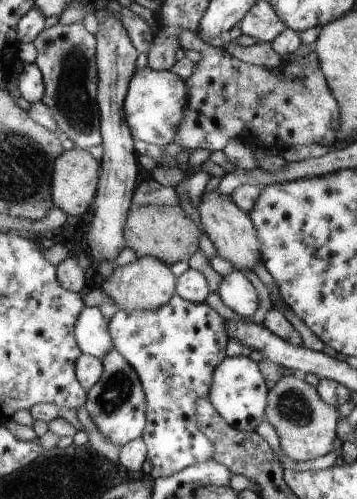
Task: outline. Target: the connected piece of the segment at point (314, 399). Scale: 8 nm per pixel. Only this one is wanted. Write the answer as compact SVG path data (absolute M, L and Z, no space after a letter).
M283 376L269 394L266 421L272 425L280 438L281 453L292 461L310 461L327 455L336 441L336 425L340 419L338 409L324 401L312 385L296 376Z

